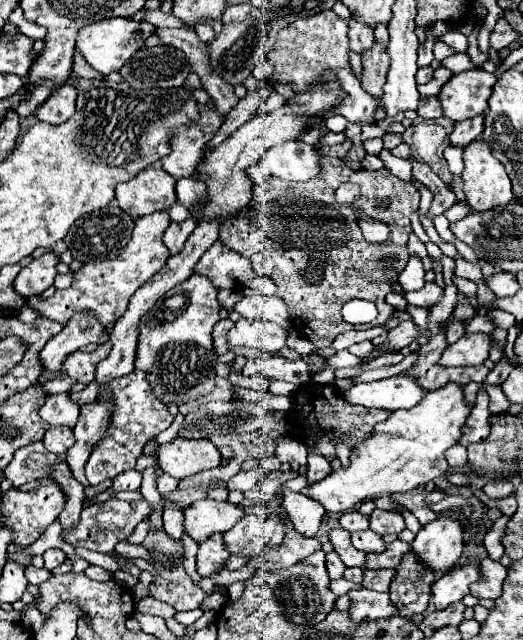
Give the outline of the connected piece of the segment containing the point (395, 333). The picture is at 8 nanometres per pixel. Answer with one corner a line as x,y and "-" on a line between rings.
409,319
409,321
403,321
403,323
399,323
395,329
389,331
385,345
393,347
393,349
401,349
401,347
405,347
405,345
415,343
417,337
421,337
421,331
419,331
419,327
415,325
415,321

